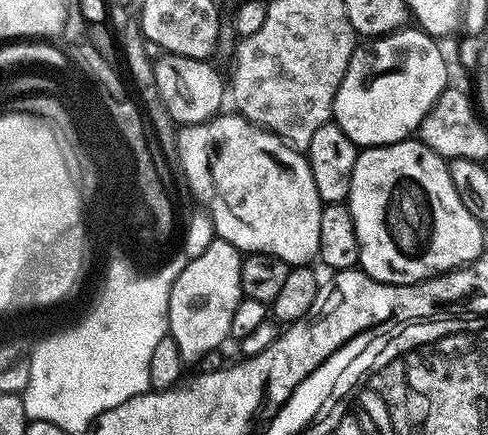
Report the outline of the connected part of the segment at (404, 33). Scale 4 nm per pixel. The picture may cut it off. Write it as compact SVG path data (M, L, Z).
M402 27L384 37L375 37L358 44L347 63L343 83L335 95L332 120L358 147L393 145L396 141L412 138L418 132L431 107L444 89L450 88L449 65L441 54L436 40L420 27Z

